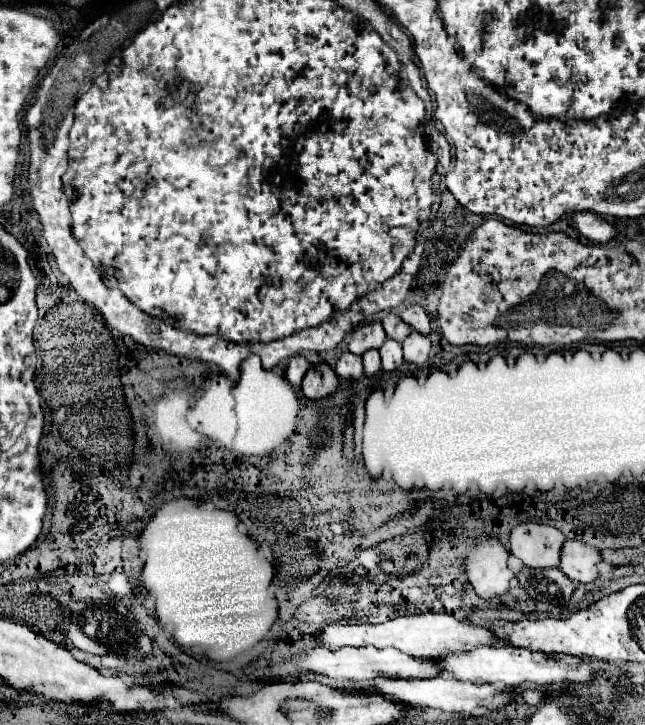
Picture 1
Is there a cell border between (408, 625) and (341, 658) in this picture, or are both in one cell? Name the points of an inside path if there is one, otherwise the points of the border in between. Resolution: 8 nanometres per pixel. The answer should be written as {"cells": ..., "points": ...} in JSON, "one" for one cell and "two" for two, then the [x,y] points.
{"cells":"two","points":[[322,645],[335,650],[345,646],[359,648],[376,647],[376,649],[394,648],[403,654],[410,655],[410,657],[438,660]]}

